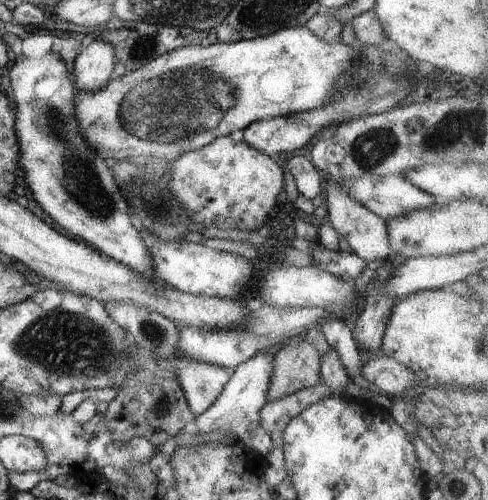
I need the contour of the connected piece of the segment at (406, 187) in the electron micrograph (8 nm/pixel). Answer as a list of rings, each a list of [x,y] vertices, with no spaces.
[[[365,174],[359,176],[359,178],[344,178],[343,182],[341,182],[341,188],[345,192],[349,192],[349,196],[353,200],[363,204],[373,214],[377,214],[377,216],[383,218],[386,222],[389,222],[391,218],[415,212],[419,208],[431,208],[431,206],[440,203],[435,196],[424,192],[421,188],[417,188],[415,184],[411,184],[409,180],[405,180],[403,176],[397,174],[383,177]]]

